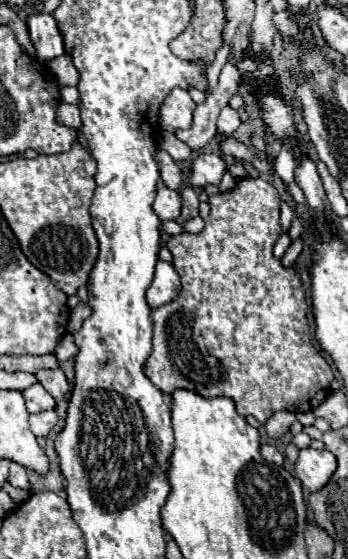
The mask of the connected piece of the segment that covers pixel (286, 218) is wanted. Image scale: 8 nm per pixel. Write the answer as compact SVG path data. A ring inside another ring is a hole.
M281 200L281 232L287 232L289 230L289 226L291 226L291 222L293 222L293 218L295 218L295 214L293 214L293 210L291 210L291 206L287 204L287 202L283 202Z

